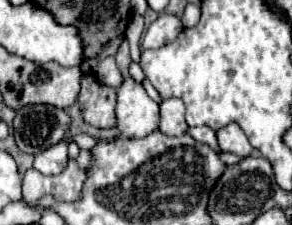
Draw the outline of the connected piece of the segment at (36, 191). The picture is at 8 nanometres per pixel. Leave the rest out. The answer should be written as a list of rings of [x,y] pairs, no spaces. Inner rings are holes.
[[[69,160],[69,166],[59,176],[43,176],[37,170],[23,174],[23,198],[35,206],[43,196],[53,196],[59,202],[75,202],[81,196],[89,170],[79,168],[77,160]]]

